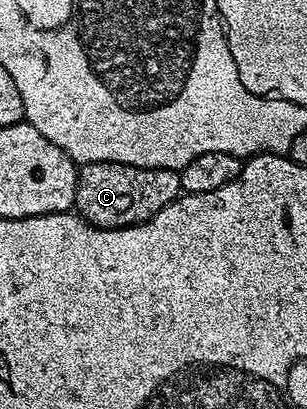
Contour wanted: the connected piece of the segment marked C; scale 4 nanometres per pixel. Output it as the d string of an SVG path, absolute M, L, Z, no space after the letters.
M96 161L81 165L77 170L77 190L75 191L75 209L79 216L97 226L98 229L126 229L128 225L141 225L151 220L163 207L182 196L181 175L175 169L148 169L135 167L127 163Z

